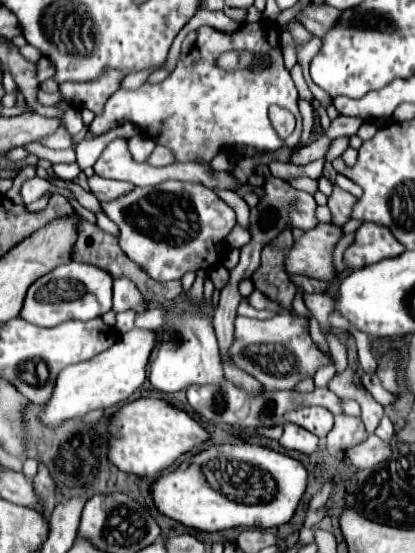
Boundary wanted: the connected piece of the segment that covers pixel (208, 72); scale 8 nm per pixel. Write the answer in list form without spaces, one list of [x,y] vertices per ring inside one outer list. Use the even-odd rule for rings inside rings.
[[[259,20],[255,24],[245,24],[233,34],[203,26],[191,52],[181,60],[175,72],[159,84],[141,84],[135,90],[119,88],[105,104],[103,112],[95,116],[89,130],[101,136],[121,122],[135,122],[143,132],[157,138],[173,150],[177,162],[205,160],[209,162],[221,150],[253,146],[259,150],[279,150],[283,146],[295,148],[301,138],[301,114],[298,108],[298,91],[283,66],[283,54],[279,46],[279,28],[271,20]],[[227,50],[251,50],[257,58],[271,58],[267,70],[235,70],[225,72],[217,66],[219,54]],[[283,106],[297,118],[297,126],[289,138],[281,138],[271,126],[269,108]]]

